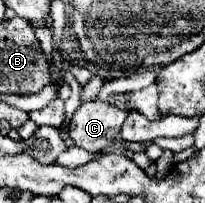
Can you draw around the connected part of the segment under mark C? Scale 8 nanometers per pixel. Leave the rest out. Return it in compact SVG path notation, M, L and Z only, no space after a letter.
M102 100L82 102L68 124L68 136L74 146L88 152L108 150L118 140L126 114L126 110L114 108Z

